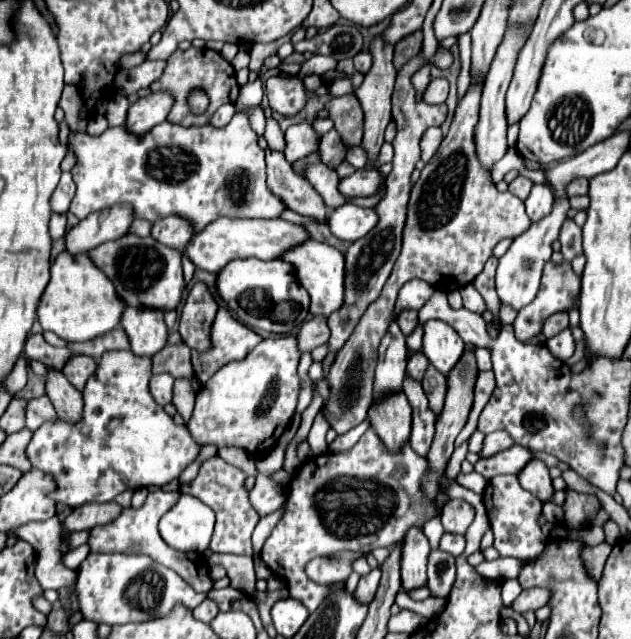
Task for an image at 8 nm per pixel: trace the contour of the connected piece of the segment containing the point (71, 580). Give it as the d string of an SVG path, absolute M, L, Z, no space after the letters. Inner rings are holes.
M56 517L44 523L26 523L16 531L16 537L28 541L38 553L34 575L40 587L76 587L76 571L62 565L62 525Z

